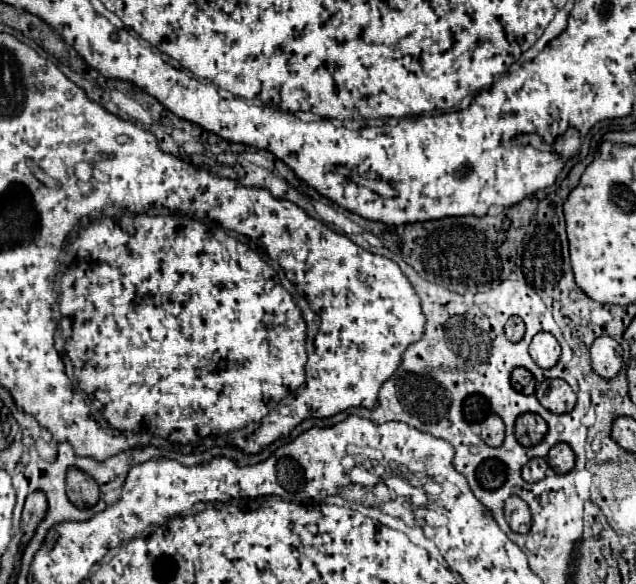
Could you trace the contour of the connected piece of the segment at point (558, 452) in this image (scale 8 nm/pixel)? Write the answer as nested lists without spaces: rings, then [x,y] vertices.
[[[557,443],[555,447],[551,447],[549,455],[547,455],[547,461],[549,461],[549,467],[555,471],[555,473],[569,473],[575,465],[575,453],[571,451],[571,447],[567,443]]]

